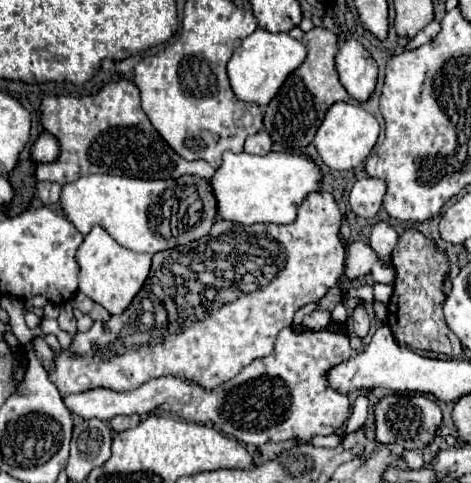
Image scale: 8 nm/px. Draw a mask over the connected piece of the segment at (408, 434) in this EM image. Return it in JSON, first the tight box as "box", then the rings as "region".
{"box":[376,394,442,450],"region":[[[392,394],[376,404],[376,440],[382,444],[398,444],[404,450],[424,448],[436,438],[436,430],[442,424],[442,410],[434,400],[424,394]]]}

